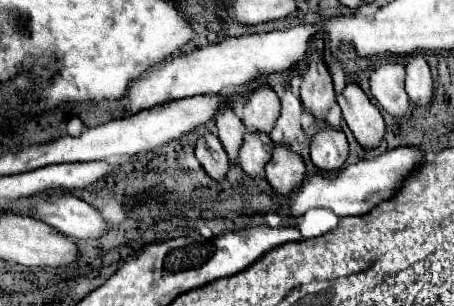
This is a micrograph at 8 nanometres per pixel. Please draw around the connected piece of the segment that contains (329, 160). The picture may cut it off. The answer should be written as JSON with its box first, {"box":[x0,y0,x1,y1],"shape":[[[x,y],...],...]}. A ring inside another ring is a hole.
{"box":[311,128,347,170],"shape":[[[321,128],[311,140],[311,160],[319,170],[339,170],[347,160],[347,138],[343,130]]]}

